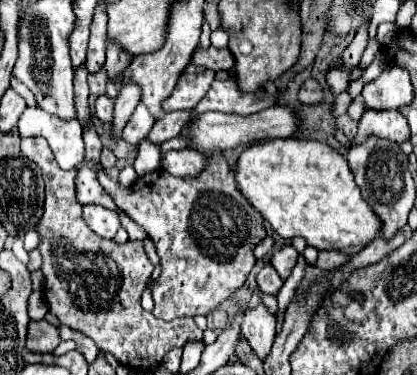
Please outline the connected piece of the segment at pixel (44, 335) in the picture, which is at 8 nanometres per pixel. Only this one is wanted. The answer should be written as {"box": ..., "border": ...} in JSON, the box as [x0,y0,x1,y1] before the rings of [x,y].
{"box":[27,319,59,353],"border":[[[45,319],[31,321],[27,333],[27,349],[33,353],[53,353],[59,345],[59,329],[49,325]]]}

